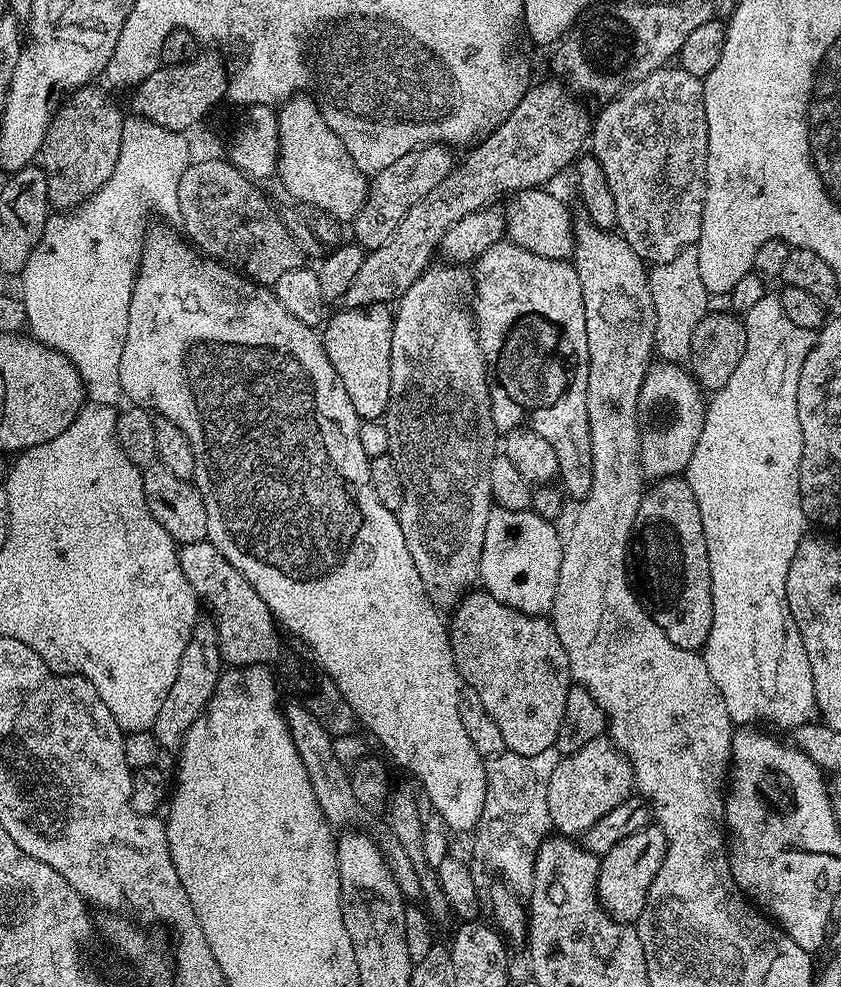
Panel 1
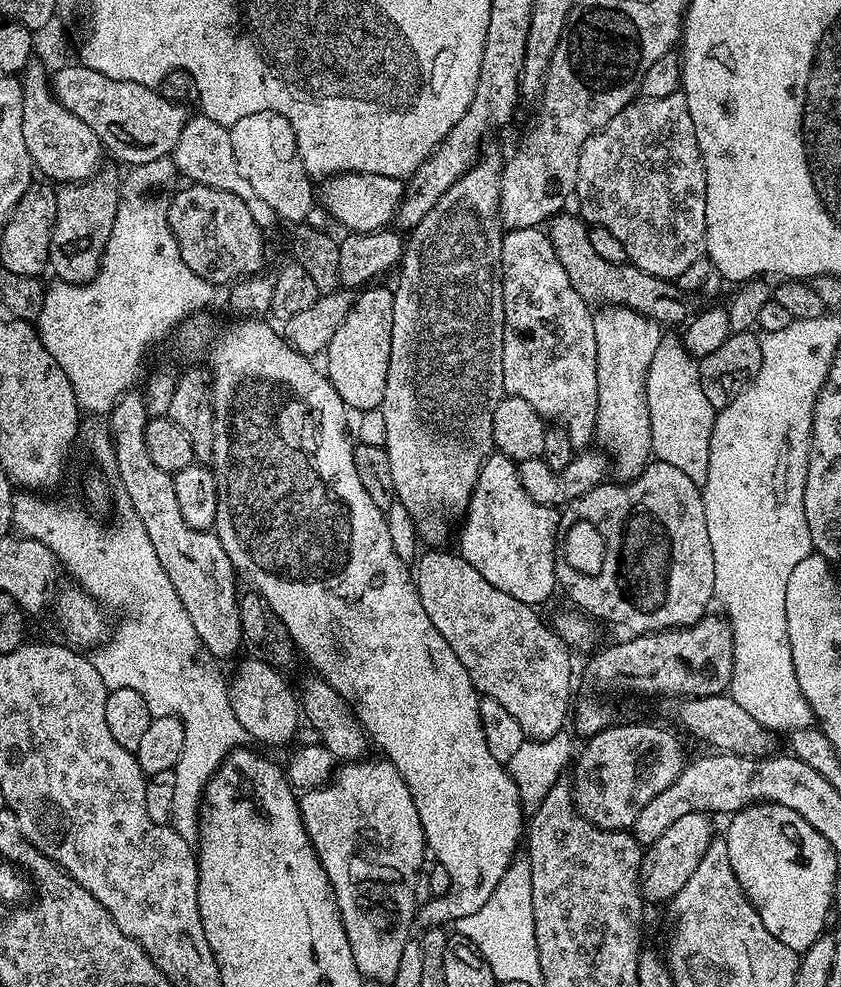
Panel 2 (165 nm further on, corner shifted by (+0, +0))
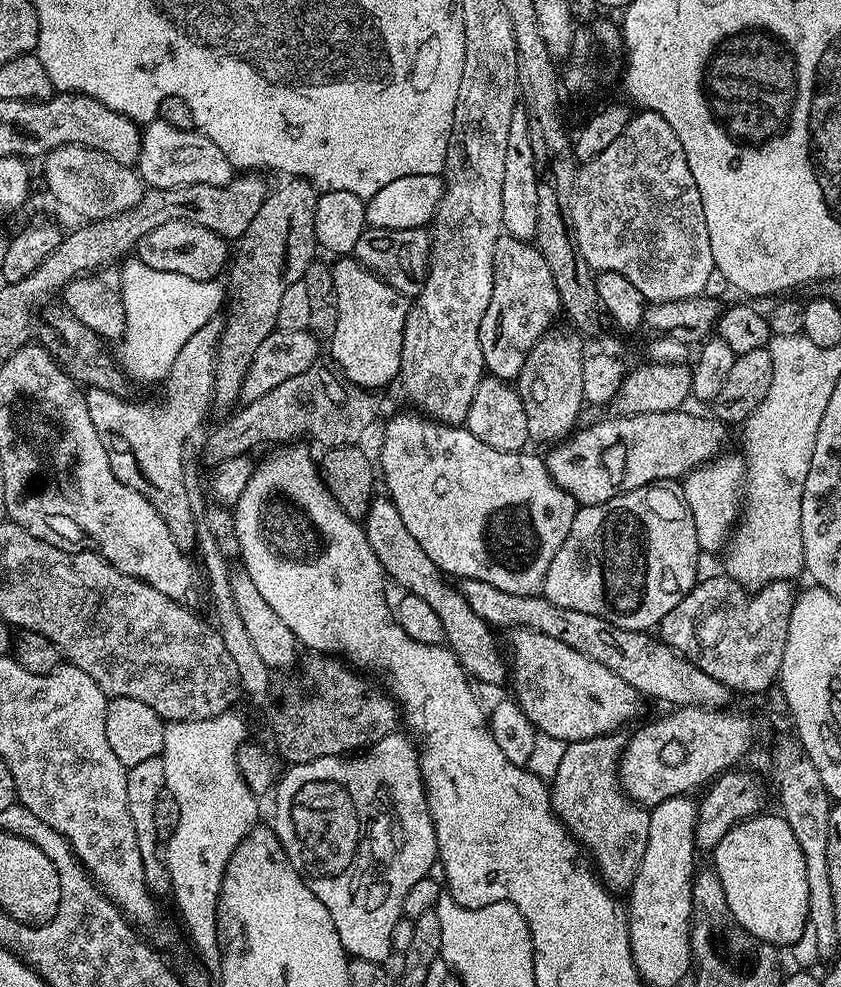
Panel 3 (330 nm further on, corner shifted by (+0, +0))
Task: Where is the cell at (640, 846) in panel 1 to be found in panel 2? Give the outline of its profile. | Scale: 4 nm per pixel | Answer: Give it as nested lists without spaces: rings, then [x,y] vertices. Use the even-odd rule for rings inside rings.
[[[703,812],[686,814],[683,818],[678,818],[678,822],[673,822],[667,827],[653,844],[647,845],[640,863],[640,894],[645,901],[664,900],[666,902],[676,896],[678,890],[682,890],[682,886],[686,884],[686,878],[694,872],[713,837],[712,824],[708,819],[709,817]]]

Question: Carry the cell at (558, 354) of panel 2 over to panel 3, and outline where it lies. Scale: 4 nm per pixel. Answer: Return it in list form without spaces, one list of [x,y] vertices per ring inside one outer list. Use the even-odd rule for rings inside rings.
[[[501,234],[494,250],[494,294],[490,294],[490,306],[486,306],[486,318],[482,318],[480,327],[485,369],[497,380],[515,381],[524,365],[526,353],[557,323],[556,315],[560,316],[561,312],[558,286],[540,249],[535,243]]]

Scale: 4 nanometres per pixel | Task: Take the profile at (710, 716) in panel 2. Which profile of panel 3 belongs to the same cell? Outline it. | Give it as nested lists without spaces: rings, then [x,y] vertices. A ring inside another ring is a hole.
[[[513,628],[510,635],[510,685],[516,691],[516,703],[536,726],[537,733],[565,742],[607,736],[620,730],[627,720],[639,714],[642,703],[640,693],[630,686],[630,682],[622,682],[614,670],[606,670],[602,662],[594,662],[594,658],[586,658],[586,654],[578,654],[578,650],[566,646],[566,642],[558,642],[558,638],[546,638],[546,634],[538,634],[529,628]]]

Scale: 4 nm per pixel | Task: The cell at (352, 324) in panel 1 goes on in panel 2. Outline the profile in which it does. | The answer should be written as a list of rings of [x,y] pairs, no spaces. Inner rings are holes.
[[[368,286],[355,293],[342,326],[334,330],[334,338],[330,338],[326,349],[328,381],[334,390],[338,390],[338,398],[342,398],[345,409],[356,414],[374,411],[383,405],[386,370],[390,370],[390,338],[394,331],[393,289],[376,287]]]

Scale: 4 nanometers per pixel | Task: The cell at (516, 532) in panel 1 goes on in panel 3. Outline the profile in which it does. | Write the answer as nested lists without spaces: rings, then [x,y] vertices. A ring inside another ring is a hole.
[[[404,412],[385,426],[380,460],[378,456],[382,484],[388,487],[386,495],[402,514],[406,530],[449,577],[490,582],[490,586],[498,586],[506,594],[537,595],[544,587],[554,554],[562,550],[562,542],[566,542],[570,526],[574,526],[578,507],[575,498],[550,478],[543,455],[535,456],[532,450],[494,450],[482,438],[474,438],[466,426],[442,424],[427,415],[416,415],[420,416]]]

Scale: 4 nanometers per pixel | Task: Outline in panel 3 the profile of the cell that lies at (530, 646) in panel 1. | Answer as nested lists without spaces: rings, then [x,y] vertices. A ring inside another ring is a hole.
[[[377,495],[362,523],[370,542],[370,550],[374,550],[378,562],[384,567],[385,577],[389,581],[397,580],[405,593],[418,595],[438,614],[447,647],[451,648],[469,677],[473,681],[481,680],[484,684],[500,684],[503,680],[505,683],[510,676],[510,664],[505,653],[504,656],[500,653],[500,644],[496,641],[497,633],[493,625],[475,612],[470,602],[466,602],[466,598],[460,593],[459,587],[430,560],[426,550],[418,546],[417,540],[402,523],[402,514],[398,514],[394,502],[387,495]]]

